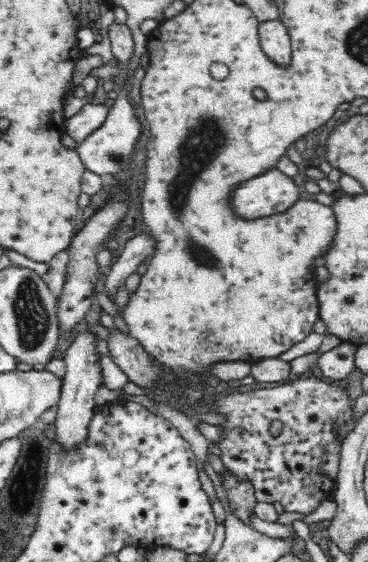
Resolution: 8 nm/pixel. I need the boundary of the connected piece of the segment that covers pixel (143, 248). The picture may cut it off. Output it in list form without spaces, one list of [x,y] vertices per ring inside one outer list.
[[[147,234],[128,240],[122,247],[120,257],[111,266],[106,277],[105,289],[113,294],[116,287],[124,285],[126,277],[136,271],[140,263],[147,257],[152,257],[152,251],[154,251],[153,241]]]

